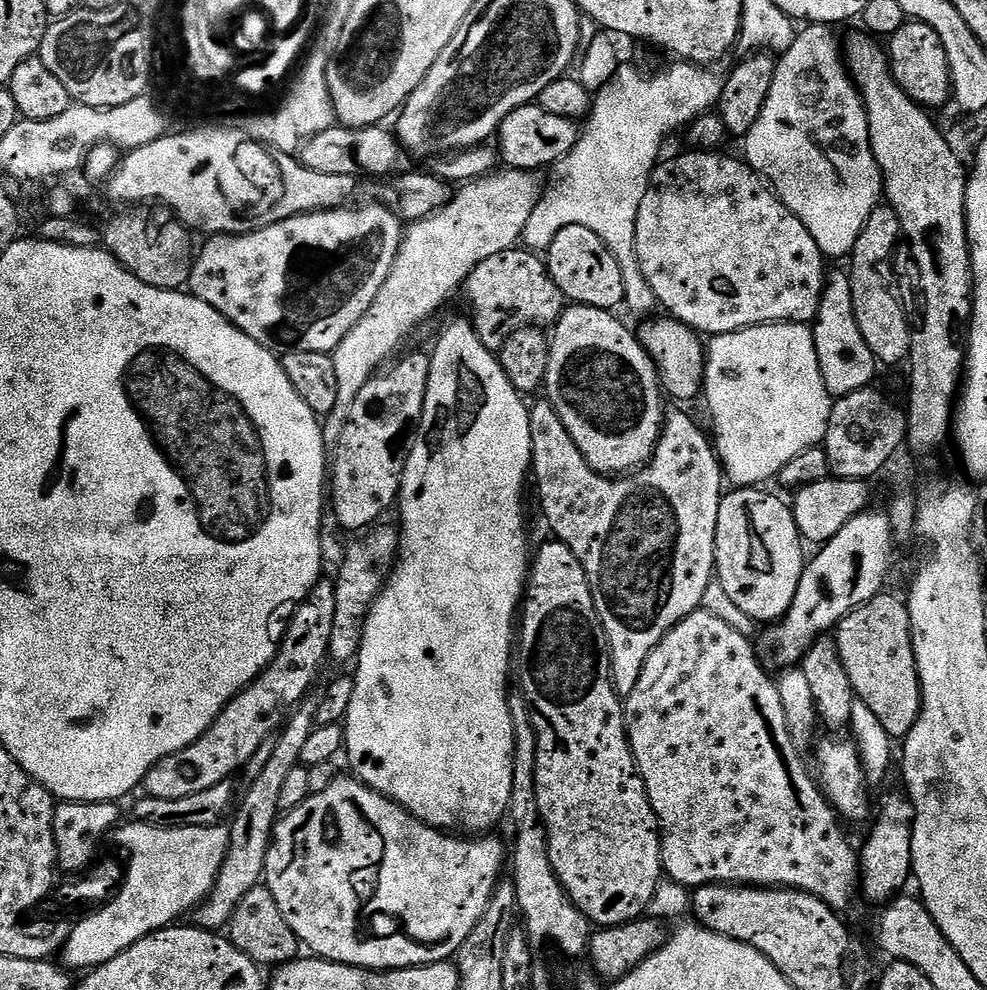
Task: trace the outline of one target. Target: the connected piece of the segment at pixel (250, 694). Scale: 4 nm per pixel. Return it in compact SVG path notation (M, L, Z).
M321 578L310 590L310 594L301 604L295 605L292 621L284 632L284 640L279 641L276 656L267 666L264 672L253 684L247 684L229 704L218 714L215 722L208 727L190 746L186 746L181 752L170 754L157 762L146 774L142 785L144 796L154 798L186 798L189 794L198 794L201 790L210 790L210 786L218 786L224 780L232 780L242 768L254 757L259 744L271 731L279 729L292 709L309 695L312 679L320 668L323 660L329 659L328 643L330 642L330 630L334 630L334 594L336 585L331 579Z

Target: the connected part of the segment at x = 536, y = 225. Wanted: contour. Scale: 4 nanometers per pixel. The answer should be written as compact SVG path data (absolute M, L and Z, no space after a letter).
M628 62L621 63L619 70L614 74L614 78L610 78L610 82L606 82L606 86L595 89L594 99L592 102L592 111L588 113L582 124L582 131L576 137L576 144L569 152L551 165L550 171L546 176L546 183L542 188L540 204L534 206L534 214L530 214L530 220L526 222L524 234L522 237L523 247L529 250L546 250L550 246L550 242L554 238L557 228L565 228L566 226L586 226L590 230L594 230L594 234L598 234L598 238L602 238L602 242L606 242L606 246L610 250L610 254L614 254L614 258L618 258L618 266L622 266L622 282L624 283L624 304L632 312L637 312L640 318L647 317L651 308L657 307L656 295L654 290L650 290L650 282L646 282L646 278L642 274L642 266L638 266L638 254L636 253L636 223L638 222L638 206L642 206L642 198L646 198L646 190L648 183L652 177L652 170L656 167L661 159L660 143L664 140L664 132L668 132L671 128L680 128L691 125L701 114L707 113L708 108L717 103L722 94L722 86L724 85L723 73L717 73L717 69L701 66L699 64L689 64L687 62L672 62L669 68L660 68L657 72L643 72L640 68Z

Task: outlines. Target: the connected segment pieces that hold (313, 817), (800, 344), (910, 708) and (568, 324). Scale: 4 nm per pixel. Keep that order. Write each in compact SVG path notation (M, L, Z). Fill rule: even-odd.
M348 774L337 775L330 786L321 792L313 792L294 810L283 813L276 821L276 827L272 830L272 841L266 854L263 883L268 885L270 894L274 894L274 902L278 910L282 910L282 918L286 918L286 926L294 930L301 945L308 948L313 957L321 960L332 960L336 964L349 964L355 968L367 968L373 972L386 972L393 968L409 968L419 964L433 964L443 960L452 960L459 952L462 942L470 938L470 930L478 926L482 914L486 914L486 906L494 894L496 885L502 879L502 873L506 868L506 848L496 834L453 834L438 828L431 828L423 824L418 818L414 818L400 804L396 804L389 796L383 796L363 784L361 780Z
M755 324L752 328L711 337L704 357L702 396L708 399L714 447L722 471L736 486L763 485L763 480L779 477L790 458L802 454L802 450L823 445L834 403L826 390L812 329L807 324Z
M881 594L845 616L834 629L842 666L850 674L856 699L866 702L893 738L903 738L920 716L920 679L912 645L908 605L896 596Z
M578 304L565 307L564 313L551 329L548 350L549 362L542 385L543 391L548 391L548 393L546 393L548 403L554 406L558 418L562 418L562 426L566 426L570 438L574 438L574 446L578 446L578 450L582 450L582 454L586 458L588 465L590 465L595 472L600 472L603 476L613 478L621 474L631 474L643 468L644 465L651 460L654 450L656 449L656 444L660 440L660 429L664 427L664 418L666 415L666 407L664 408L666 396L662 391L660 376L656 373L654 362L648 357L648 351L641 346L639 335L637 335L633 329L631 332L631 330L616 317L616 314L613 314L609 309L591 308L585 304Z

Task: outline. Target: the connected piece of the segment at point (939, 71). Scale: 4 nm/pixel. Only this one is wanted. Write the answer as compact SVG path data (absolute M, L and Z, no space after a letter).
M920 20L906 22L887 41L886 51L898 86L910 99L925 110L940 108L953 99L950 63L942 39L935 29Z

